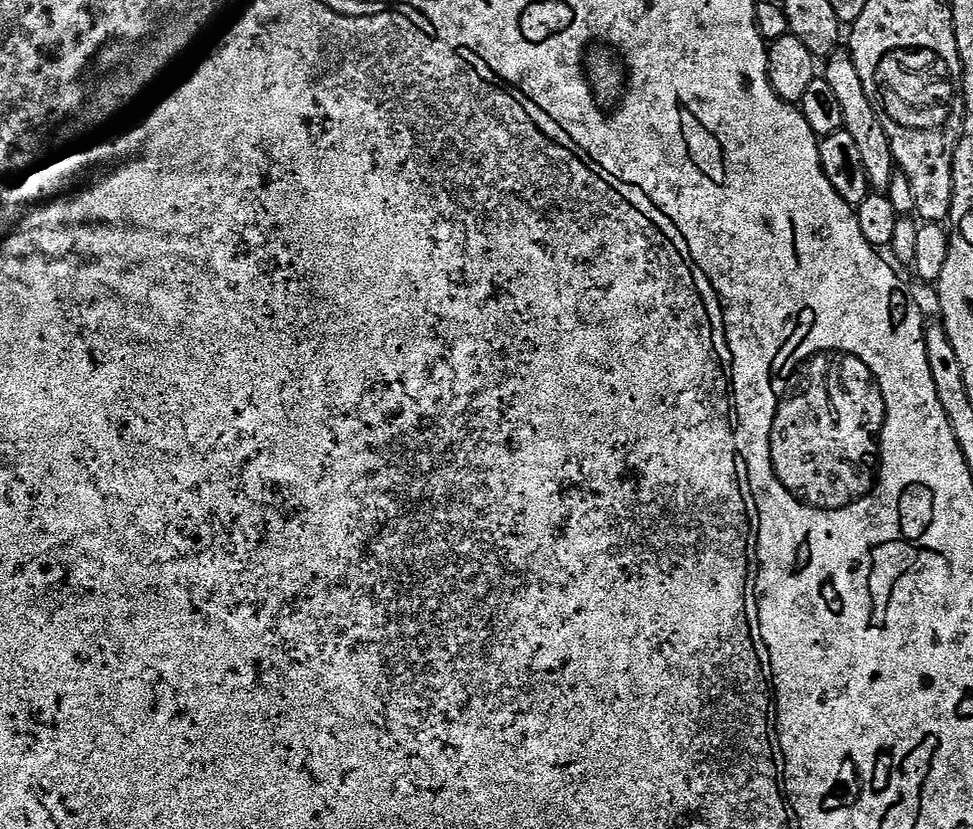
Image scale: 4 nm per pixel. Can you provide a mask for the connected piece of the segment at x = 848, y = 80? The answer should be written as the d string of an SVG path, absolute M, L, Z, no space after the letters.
M837 50L827 59L828 64L823 65L822 78L834 90L839 104L842 106L842 116L844 118L843 131L854 138L854 143L858 145L858 150L862 153L862 162L866 166L868 183L873 189L886 190L890 186L894 173L898 165L890 150L890 138L886 138L886 130L882 130L882 122L870 106L870 98L866 98L866 90L862 86L862 78L858 75L858 66L854 66L852 53L848 50Z

